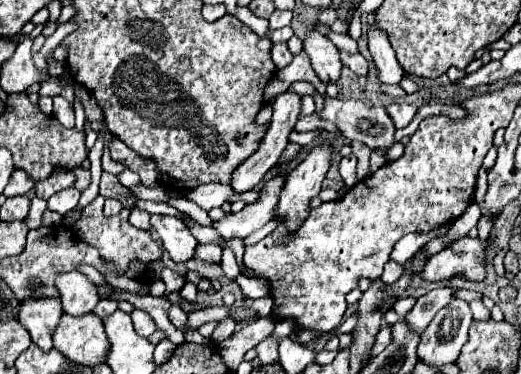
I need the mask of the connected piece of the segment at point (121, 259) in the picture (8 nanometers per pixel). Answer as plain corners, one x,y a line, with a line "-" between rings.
97,197
93,203
89,203
85,209
83,209
83,215
81,219
75,223
73,231
75,235
79,235
79,239
87,245
93,245
101,259
103,261
112,261
115,265
115,273
119,276
126,276
129,263
135,259
141,263
141,273
135,277
137,281
149,281
149,271
147,271
147,265
149,263
155,263
161,259
161,247
155,243
155,239
151,237
149,231
143,231
143,229
135,229
131,223
129,223
129,209
123,208
122,211
114,216
105,217
103,215
103,203
105,199
103,197

